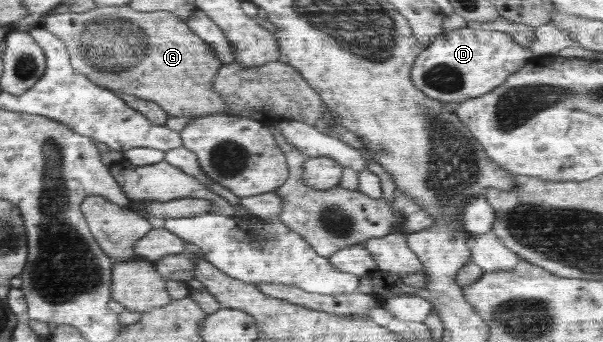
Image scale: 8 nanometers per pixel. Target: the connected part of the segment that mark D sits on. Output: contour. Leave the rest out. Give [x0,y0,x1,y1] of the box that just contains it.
[411,26,532,105]

